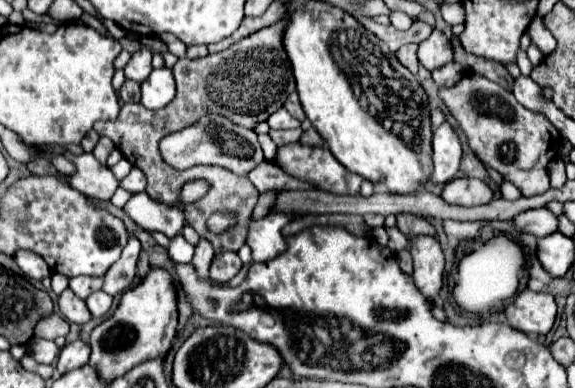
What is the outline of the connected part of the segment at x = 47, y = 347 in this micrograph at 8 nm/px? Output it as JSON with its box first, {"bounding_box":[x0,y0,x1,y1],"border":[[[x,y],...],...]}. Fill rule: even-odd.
{"bounding_box":[29,338,59,364],"border":[[[33,338],[29,342],[29,354],[41,364],[53,364],[57,358],[57,352],[59,352],[59,346],[55,342],[41,340],[41,338]]]}

